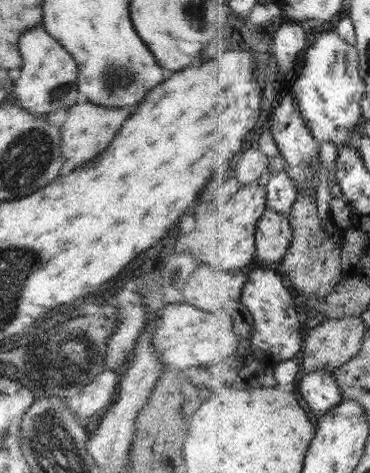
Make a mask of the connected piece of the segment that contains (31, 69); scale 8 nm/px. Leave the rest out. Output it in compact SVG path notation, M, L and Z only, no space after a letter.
M34 27L20 37L22 73L16 81L16 101L32 115L60 116L81 100L77 86L77 63L75 59L50 37L42 27Z

